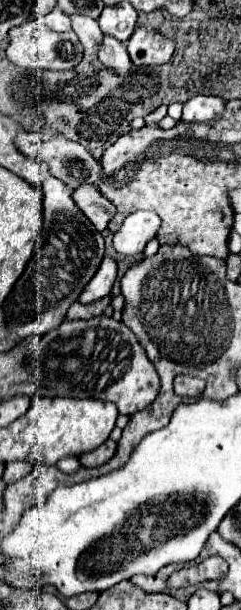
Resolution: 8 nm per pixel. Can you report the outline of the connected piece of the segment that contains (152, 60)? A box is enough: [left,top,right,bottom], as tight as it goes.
[128,27,174,67]

